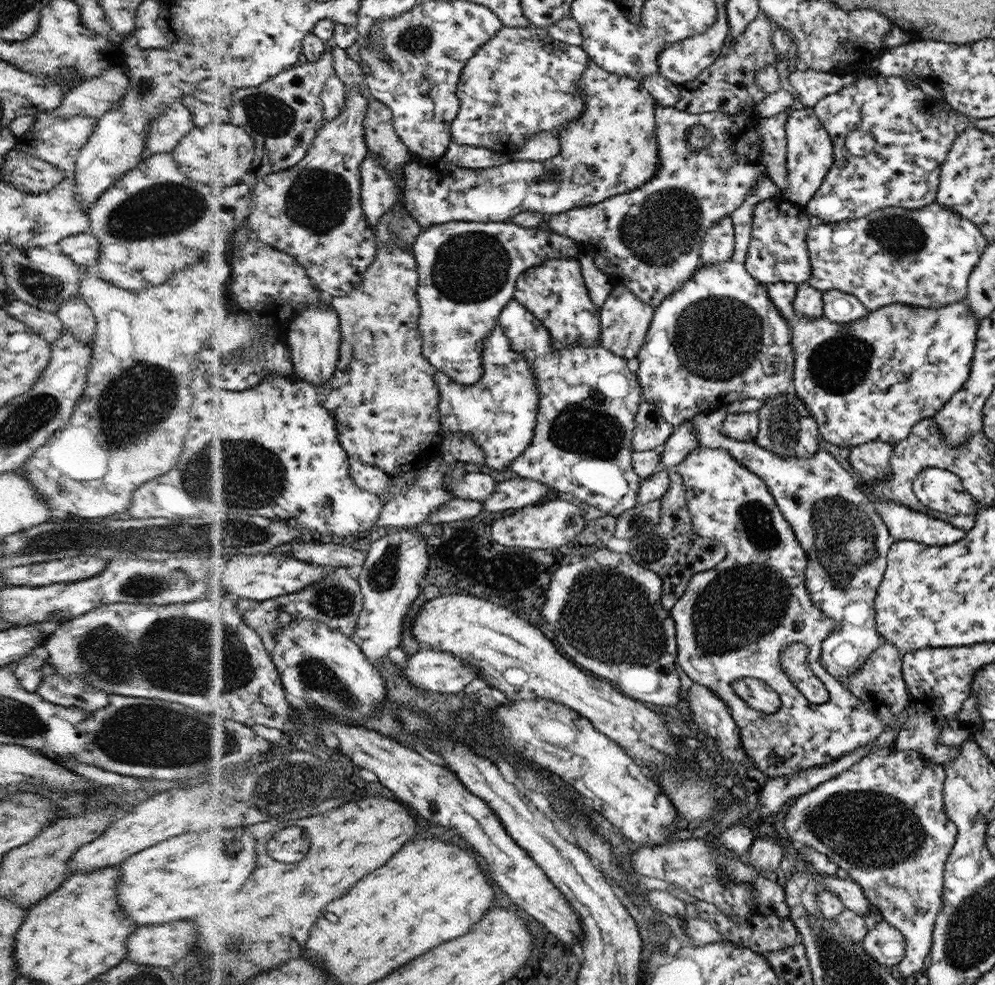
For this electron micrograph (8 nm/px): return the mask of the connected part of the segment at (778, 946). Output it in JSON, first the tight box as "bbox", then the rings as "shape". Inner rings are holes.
{"bbox":[692,899,799,953],"shape":[[[698,899],[692,902],[692,904],[696,905],[700,918],[707,920],[725,940],[745,947],[751,947],[752,950],[760,951],[761,953],[778,951],[796,945],[796,941],[799,938],[796,927],[794,927],[795,924],[786,918],[782,919],[775,915],[756,914],[750,916],[743,924],[739,924],[734,919],[730,919],[724,911],[719,910],[712,904],[708,904],[706,901]]]}

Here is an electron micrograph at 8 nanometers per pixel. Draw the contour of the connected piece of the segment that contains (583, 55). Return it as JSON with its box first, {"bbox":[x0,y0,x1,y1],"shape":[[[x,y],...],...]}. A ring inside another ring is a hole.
{"bbox":[453,27,590,156],"shape":[[[502,27],[496,36],[478,50],[463,69],[459,86],[460,114],[453,122],[454,141],[470,146],[483,146],[512,156],[532,134],[556,132],[570,121],[576,121],[587,110],[587,99],[578,92],[579,82],[587,72],[590,56],[582,46],[569,45],[551,37],[547,27]]]}

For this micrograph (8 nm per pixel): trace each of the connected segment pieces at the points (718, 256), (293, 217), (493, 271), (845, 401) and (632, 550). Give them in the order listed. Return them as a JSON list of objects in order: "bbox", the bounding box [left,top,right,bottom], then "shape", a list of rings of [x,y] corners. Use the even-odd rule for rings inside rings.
[{"bbox":[702,215,735,263],"shape":[[[730,215],[712,225],[703,242],[702,263],[731,260],[735,254],[735,223]]]},{"bbox":[243,90,379,298],"shape":[[[349,90],[346,109],[338,118],[326,123],[302,162],[280,172],[251,178],[256,182],[256,196],[252,197],[252,216],[243,226],[256,230],[261,241],[297,258],[307,267],[319,289],[331,298],[348,296],[363,284],[364,277],[379,256],[378,234],[368,220],[363,203],[363,164],[370,154],[366,118],[372,100],[360,90]]]},{"bbox":[414,222,579,384],"shape":[[[451,222],[432,226],[419,236],[414,254],[419,262],[419,300],[423,307],[420,331],[423,332],[425,354],[440,372],[458,383],[474,384],[483,377],[483,342],[499,326],[499,318],[514,300],[517,278],[528,269],[547,260],[574,258],[579,246],[567,235],[544,231],[538,227],[520,226],[519,223],[502,222]]]},{"bbox":[767,282,978,448],"shape":[[[777,282],[776,284],[767,285],[772,303],[779,308],[779,312],[783,314],[783,318],[787,320],[787,324],[791,328],[791,343],[795,352],[795,392],[804,401],[804,405],[810,409],[810,413],[814,415],[819,429],[819,438],[827,439],[828,442],[840,445],[840,447],[850,448],[876,439],[893,444],[896,441],[903,441],[906,437],[911,436],[911,430],[920,421],[925,418],[933,418],[943,408],[943,405],[946,405],[966,384],[971,374],[971,366],[974,364],[976,333],[978,332],[978,319],[975,318],[975,314],[971,313],[970,303],[967,302],[966,298],[939,310],[903,306],[902,304],[889,305],[879,310],[870,311],[868,317],[864,319],[842,325],[832,323],[830,319],[825,317],[820,319],[801,318],[794,306],[797,289],[798,284],[793,282]]]},{"bbox":[628,468,727,610],"shape":[[[669,468],[670,486],[660,498],[662,504],[662,516],[660,523],[654,531],[645,535],[631,538],[628,554],[632,555],[640,566],[646,570],[652,569],[663,581],[662,603],[669,610],[679,601],[687,590],[690,580],[705,570],[714,568],[716,564],[724,560],[727,550],[722,542],[704,538],[692,523],[692,516],[687,502],[687,484],[682,474],[678,474],[674,468]]]}]

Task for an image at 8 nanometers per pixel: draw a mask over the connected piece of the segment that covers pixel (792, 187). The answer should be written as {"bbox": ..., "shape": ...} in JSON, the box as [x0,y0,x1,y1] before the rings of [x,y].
{"bbox":[782,109,834,206],"shape":[[[814,109],[790,110],[785,122],[787,138],[786,168],[788,168],[788,187],[782,190],[782,194],[790,202],[798,202],[807,206],[816,190],[824,182],[826,174],[834,164],[834,140],[824,130],[818,116],[814,116]]]}

